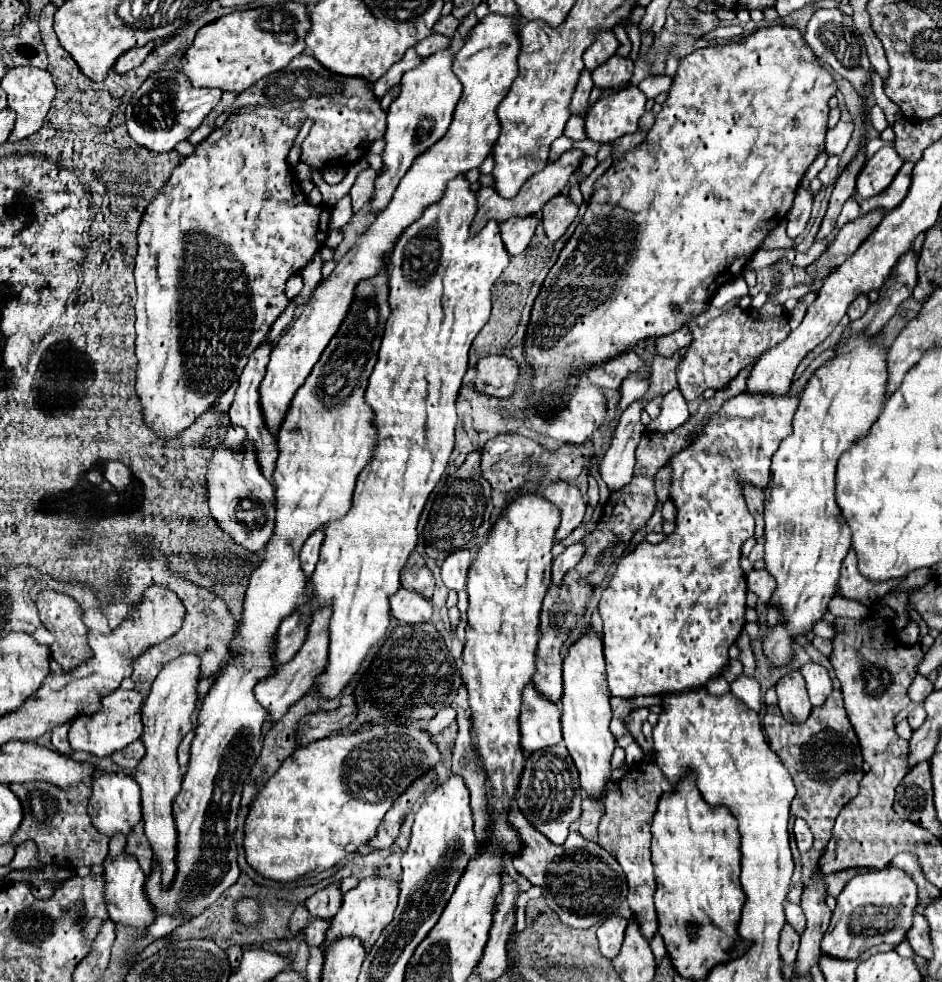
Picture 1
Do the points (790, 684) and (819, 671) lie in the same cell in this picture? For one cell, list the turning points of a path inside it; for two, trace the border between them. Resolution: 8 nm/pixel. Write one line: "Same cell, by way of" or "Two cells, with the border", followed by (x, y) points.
Two cells, with the border (800, 671), (802, 673), (802, 676), (804, 677), (804, 680), (806, 681), (809, 699), (812, 703), (813, 708)

